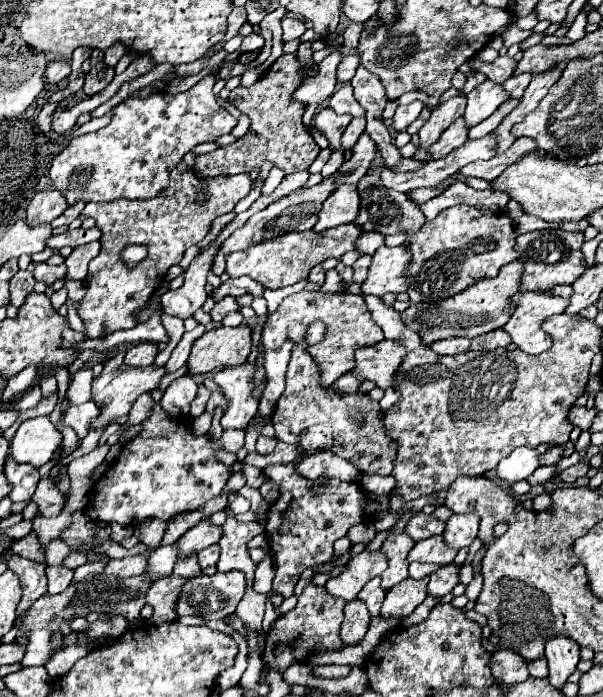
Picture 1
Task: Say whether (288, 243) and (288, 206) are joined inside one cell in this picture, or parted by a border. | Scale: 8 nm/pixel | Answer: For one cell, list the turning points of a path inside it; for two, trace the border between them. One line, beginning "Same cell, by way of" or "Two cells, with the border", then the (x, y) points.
Two cells, with the border (235, 252), (249, 248), (254, 244), (258, 244), (258, 242), (277, 238), (282, 234), (288, 234), (288, 232), (305, 232), (306, 230), (314, 229)

